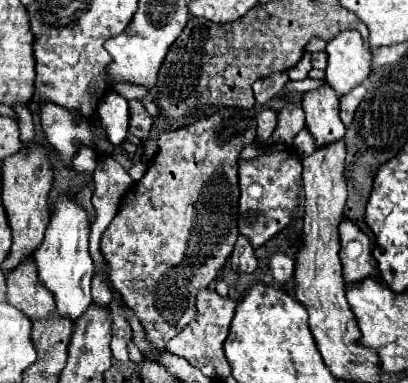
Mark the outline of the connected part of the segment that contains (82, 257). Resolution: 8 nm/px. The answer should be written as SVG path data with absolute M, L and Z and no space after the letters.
M63 194L55 200L55 212L47 226L43 244L35 250L33 260L37 266L39 282L53 294L57 304L57 314L77 322L91 304L91 280L95 276L91 256L89 256L89 220L83 206L75 204L71 196Z

